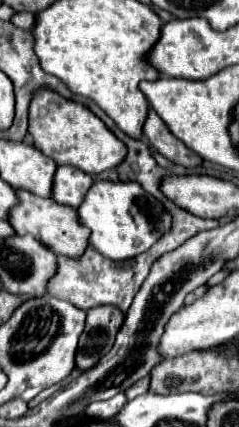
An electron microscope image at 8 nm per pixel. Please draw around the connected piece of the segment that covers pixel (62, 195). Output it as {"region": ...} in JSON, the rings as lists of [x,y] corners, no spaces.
{"region":[[[57,166],[51,198],[59,204],[79,208],[83,202],[83,194],[87,194],[91,186],[91,180],[91,174],[77,170],[75,166]]]}

